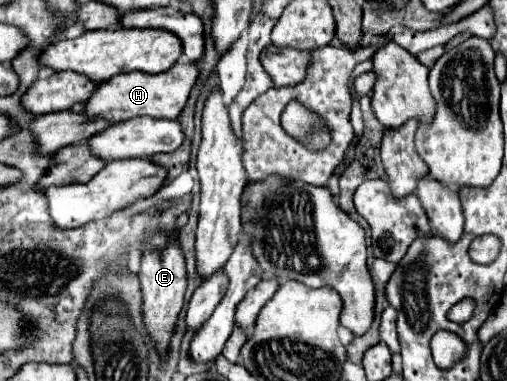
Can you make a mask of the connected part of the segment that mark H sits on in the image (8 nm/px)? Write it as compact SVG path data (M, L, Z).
M178 62L168 72L160 72L160 74L144 74L144 72L118 74L118 76L106 80L106 84L98 84L96 92L86 102L84 112L88 112L88 116L106 118L114 124L122 122L122 120L130 120L134 116L176 120L190 98L190 90L194 88L198 74L200 74L198 66L192 62L190 64Z

